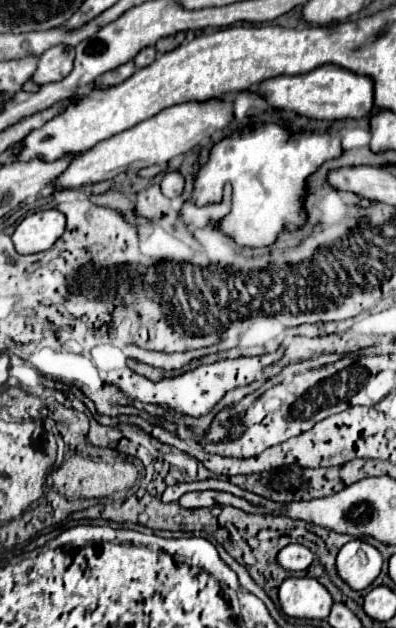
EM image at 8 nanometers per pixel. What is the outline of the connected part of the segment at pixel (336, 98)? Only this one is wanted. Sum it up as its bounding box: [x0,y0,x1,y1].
[258,66,374,120]

